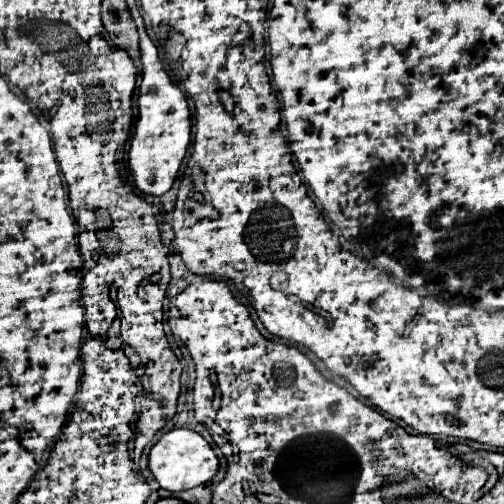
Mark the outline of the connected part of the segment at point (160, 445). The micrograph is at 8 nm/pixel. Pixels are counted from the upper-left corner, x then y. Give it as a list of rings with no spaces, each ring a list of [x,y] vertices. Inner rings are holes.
[[[183,428],[171,430],[163,434],[149,452],[149,470],[153,478],[159,482],[159,486],[169,492],[181,492],[201,486],[215,476],[217,468],[219,468],[219,460],[213,448],[207,444],[203,436],[199,436],[193,430],[183,430]]]

